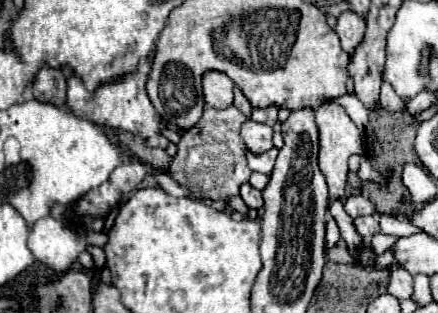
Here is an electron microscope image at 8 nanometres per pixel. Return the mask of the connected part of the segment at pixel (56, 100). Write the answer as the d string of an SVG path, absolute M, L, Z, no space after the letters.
M43 66L37 72L37 78L33 82L33 96L37 100L53 102L53 104L63 104L65 102L65 90L67 90L65 70Z

